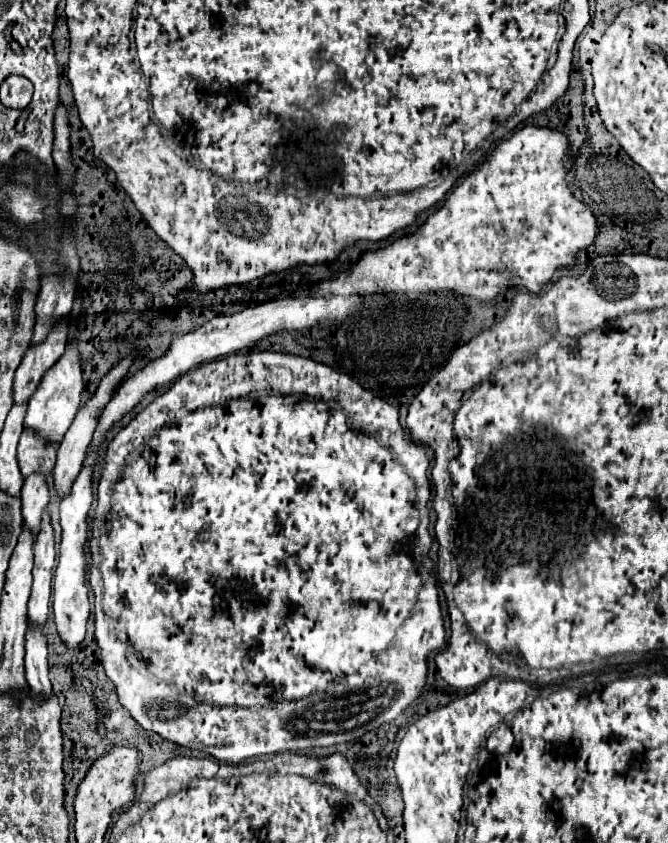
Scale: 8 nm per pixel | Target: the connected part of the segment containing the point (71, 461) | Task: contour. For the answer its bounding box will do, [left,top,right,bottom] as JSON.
[54,354,134,498]

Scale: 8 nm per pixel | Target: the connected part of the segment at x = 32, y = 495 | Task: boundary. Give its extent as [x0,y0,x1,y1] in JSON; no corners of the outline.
[22,476,50,538]

